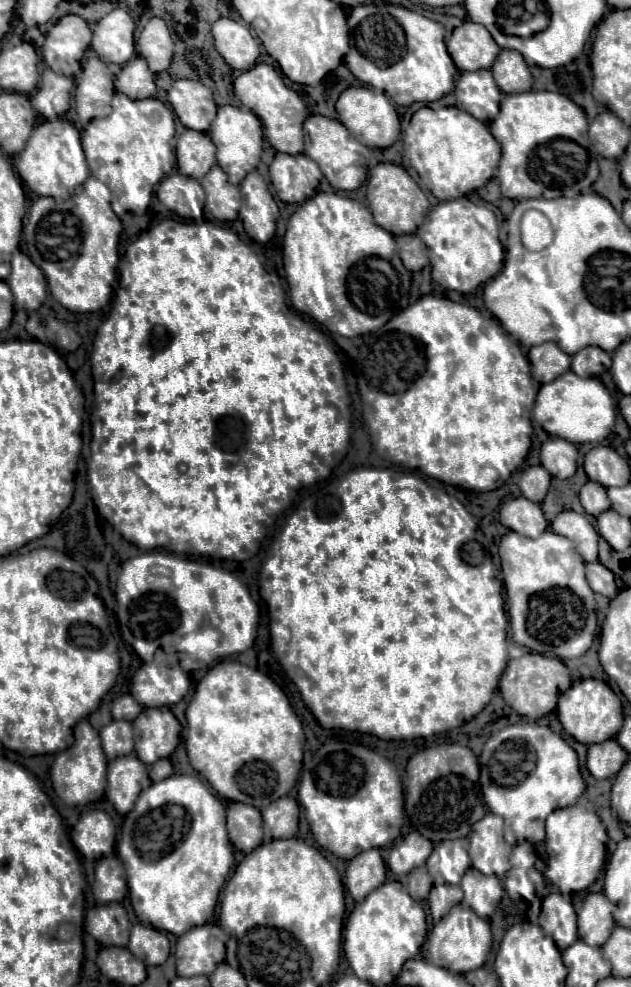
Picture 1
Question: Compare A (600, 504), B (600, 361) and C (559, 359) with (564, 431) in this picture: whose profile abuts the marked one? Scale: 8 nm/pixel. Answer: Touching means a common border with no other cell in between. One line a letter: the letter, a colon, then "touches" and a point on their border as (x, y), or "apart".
A: apart
B: touches (582, 376)
C: touches (555, 378)

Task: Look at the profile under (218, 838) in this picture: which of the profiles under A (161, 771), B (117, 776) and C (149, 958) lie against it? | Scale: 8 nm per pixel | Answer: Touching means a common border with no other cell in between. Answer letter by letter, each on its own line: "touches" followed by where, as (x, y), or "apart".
A: touches (162, 780)
B: touches (136, 800)
C: touches (152, 926)

